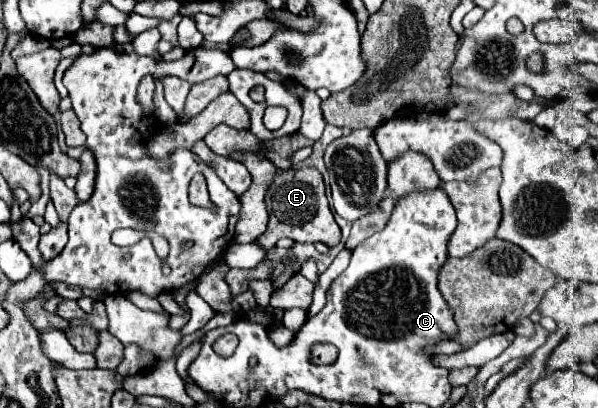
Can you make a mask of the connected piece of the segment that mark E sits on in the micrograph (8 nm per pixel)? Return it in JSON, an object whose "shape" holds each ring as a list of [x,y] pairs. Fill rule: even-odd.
{"shape":[[[315,168],[301,170],[279,170],[275,182],[267,192],[267,210],[269,210],[269,226],[267,232],[261,234],[267,246],[275,246],[281,238],[291,238],[295,242],[323,242],[327,246],[337,246],[341,240],[341,228],[333,220],[329,210],[329,202],[325,196],[323,176]]]}

